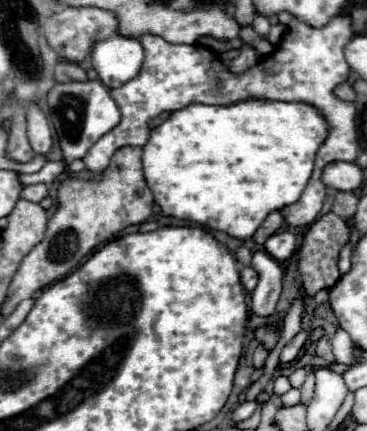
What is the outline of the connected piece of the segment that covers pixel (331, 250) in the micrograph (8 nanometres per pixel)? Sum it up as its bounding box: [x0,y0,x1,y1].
[298,212,350,296]

